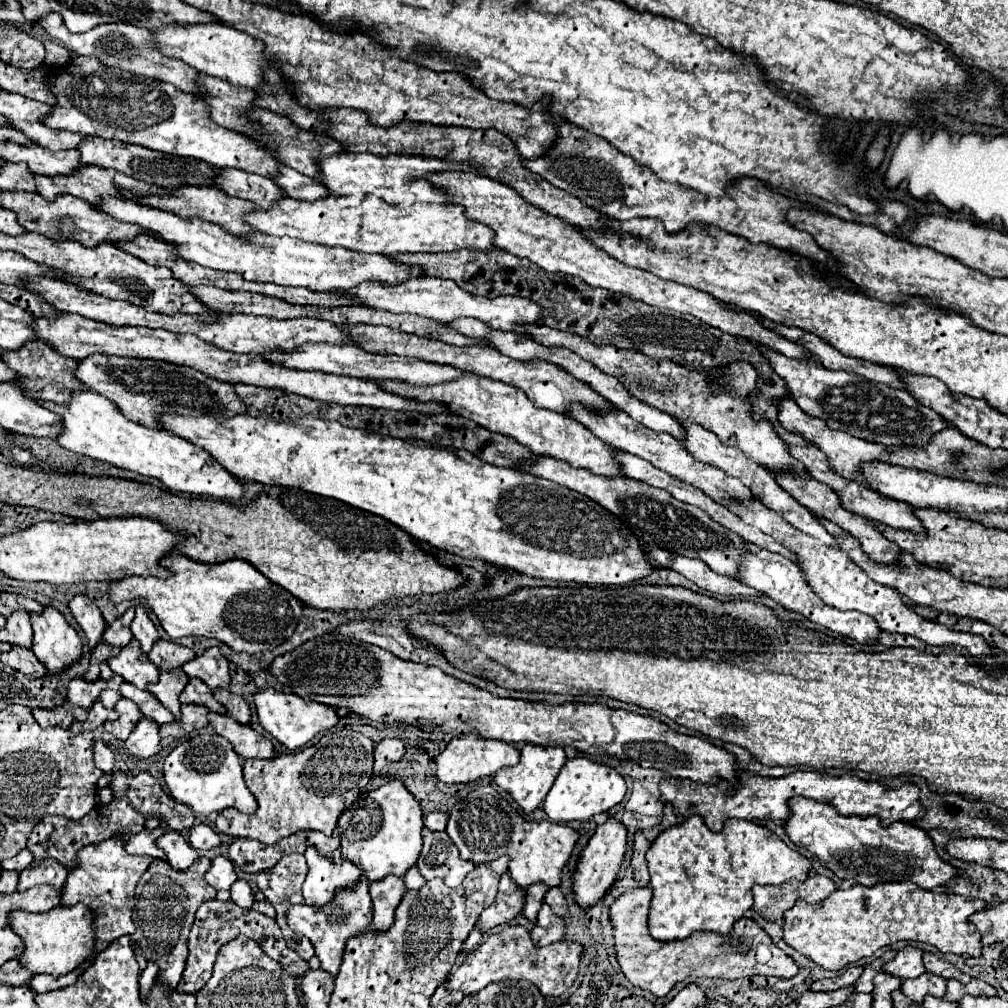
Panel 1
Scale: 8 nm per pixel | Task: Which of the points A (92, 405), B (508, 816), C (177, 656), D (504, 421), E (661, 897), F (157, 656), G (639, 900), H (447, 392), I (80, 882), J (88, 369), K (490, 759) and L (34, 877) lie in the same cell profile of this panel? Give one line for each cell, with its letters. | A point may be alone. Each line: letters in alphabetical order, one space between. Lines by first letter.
A
B
C F
D H
E
G
I
J
K
L

